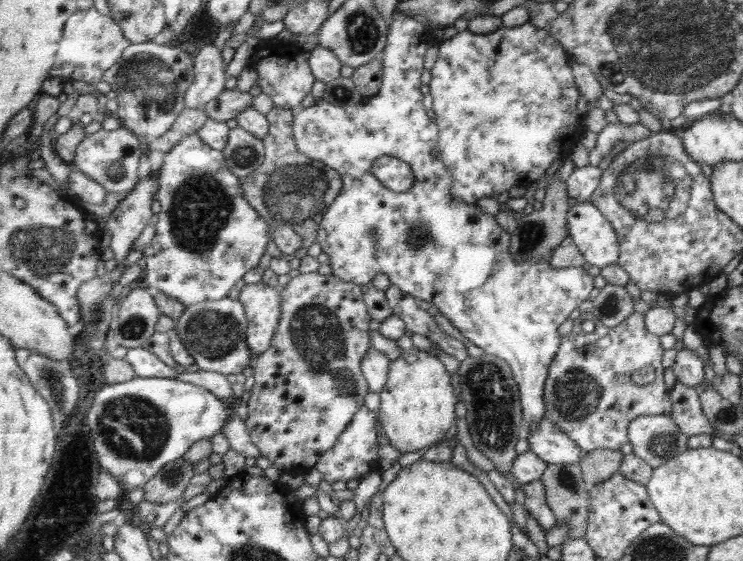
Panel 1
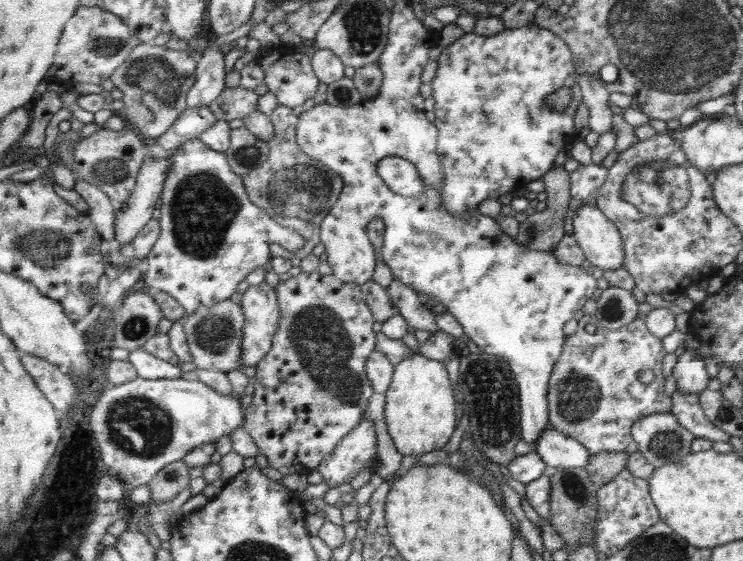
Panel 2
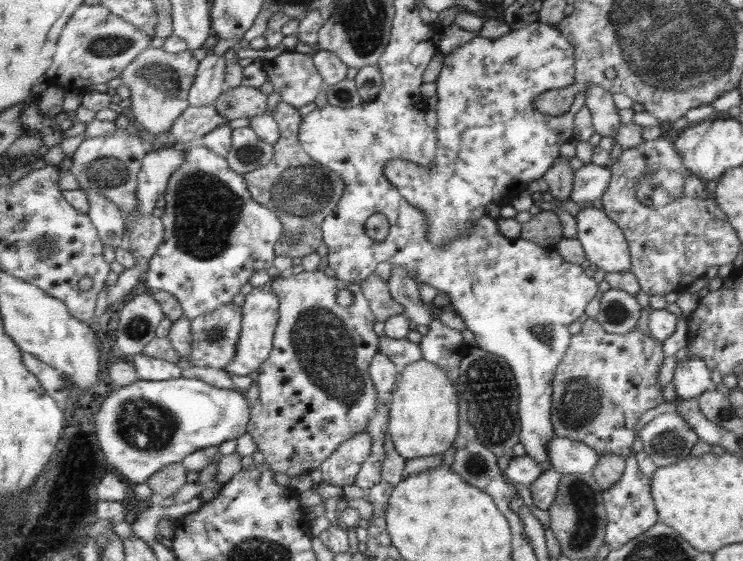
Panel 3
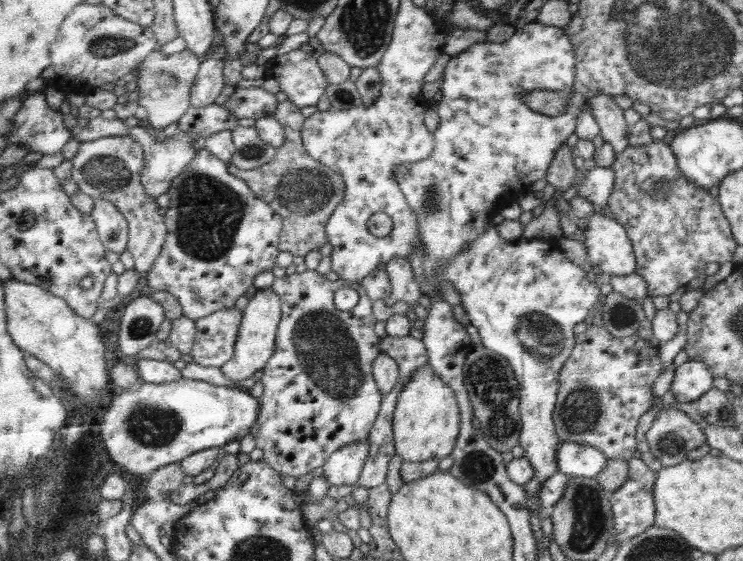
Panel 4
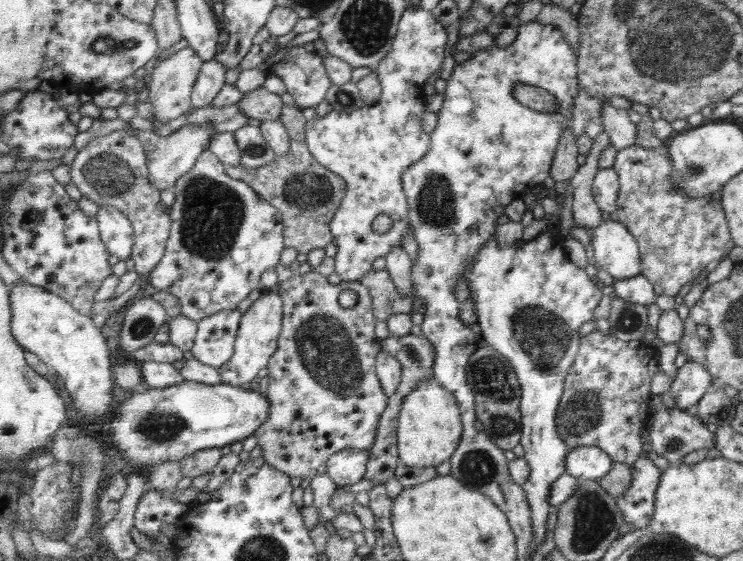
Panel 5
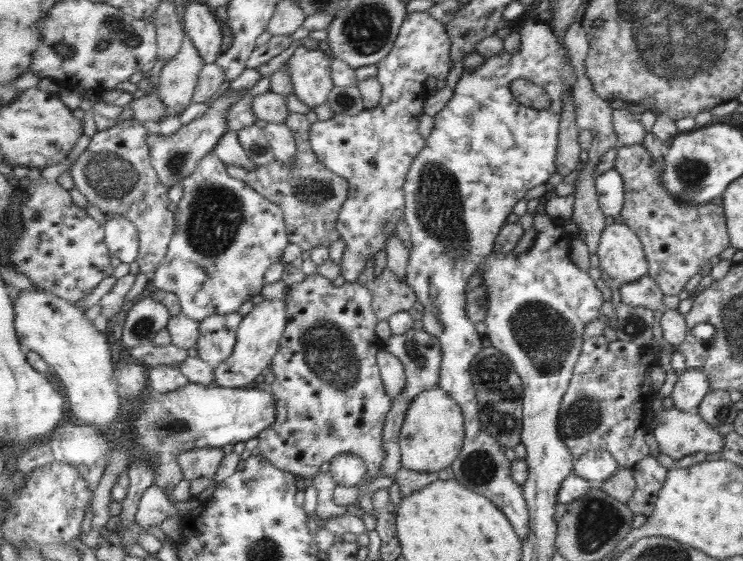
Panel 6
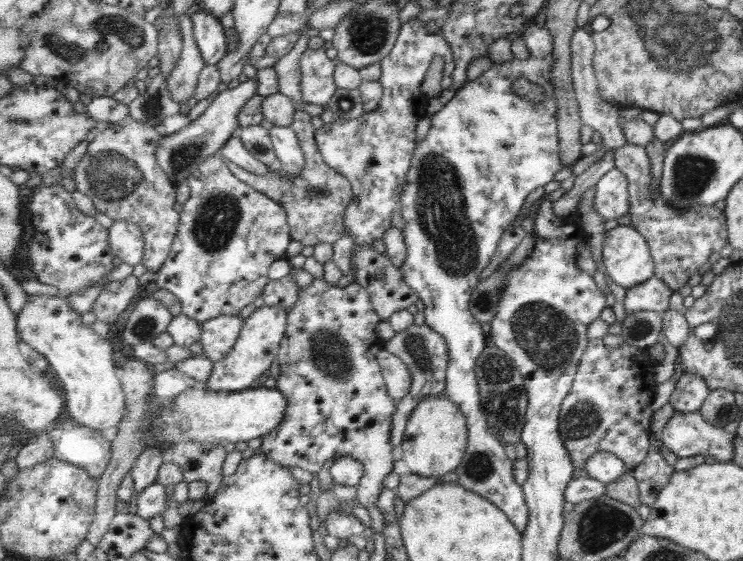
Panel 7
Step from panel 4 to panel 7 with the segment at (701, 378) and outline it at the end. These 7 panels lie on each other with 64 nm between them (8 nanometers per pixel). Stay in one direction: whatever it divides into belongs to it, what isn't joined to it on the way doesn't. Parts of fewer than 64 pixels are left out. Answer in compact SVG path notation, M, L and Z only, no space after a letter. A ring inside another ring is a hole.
M683 374L675 384L675 390L669 398L669 404L673 406L675 412L691 414L701 408L703 400L709 396L709 392L711 390L703 384L703 380L699 376Z

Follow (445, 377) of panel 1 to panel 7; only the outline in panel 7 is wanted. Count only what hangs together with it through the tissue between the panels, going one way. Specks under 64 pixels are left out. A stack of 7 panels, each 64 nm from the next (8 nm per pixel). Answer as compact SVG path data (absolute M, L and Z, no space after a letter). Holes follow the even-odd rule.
M447 394L427 396L419 408L413 410L405 440L401 446L401 460L407 462L407 466L413 470L413 474L425 476L425 478L441 478L447 472L457 472L457 468L463 464L465 454L471 446L471 434L467 426L467 416L455 404Z

